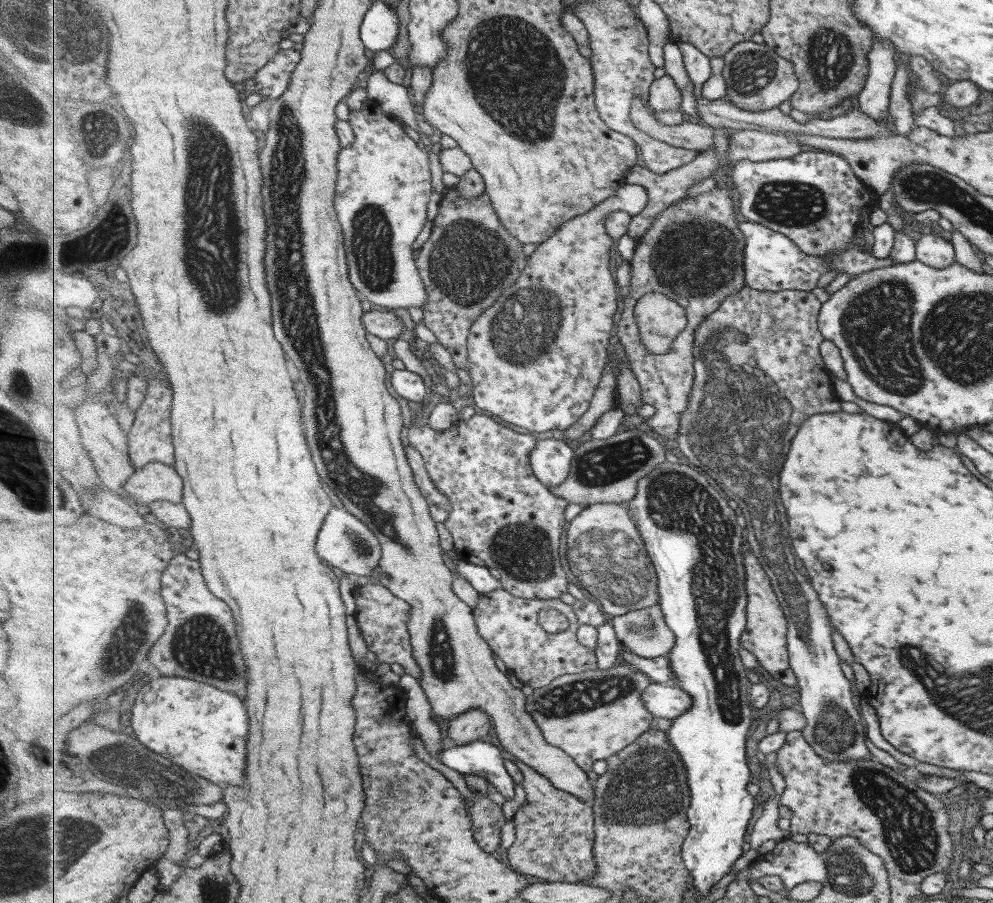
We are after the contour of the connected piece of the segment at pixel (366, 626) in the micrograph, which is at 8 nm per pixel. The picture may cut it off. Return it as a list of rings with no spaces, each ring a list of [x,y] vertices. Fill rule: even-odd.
[[[381,582],[377,584],[367,583],[356,589],[355,598],[355,620],[362,636],[367,644],[367,648],[376,655],[376,660],[387,664],[399,664],[405,672],[411,676],[421,679],[423,669],[414,655],[412,645],[412,634],[410,631],[410,620],[412,606],[402,598],[395,596],[390,588]]]

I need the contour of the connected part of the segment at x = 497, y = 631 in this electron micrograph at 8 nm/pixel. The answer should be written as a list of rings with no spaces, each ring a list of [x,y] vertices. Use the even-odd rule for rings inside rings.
[[[501,588],[481,594],[473,613],[479,632],[491,645],[495,654],[505,662],[507,670],[534,690],[549,686],[561,676],[598,669],[596,649],[583,646],[578,639],[581,624],[574,606],[564,604],[560,599],[519,598]],[[543,608],[553,608],[563,613],[569,620],[569,627],[559,633],[547,632],[539,624],[539,612]]]

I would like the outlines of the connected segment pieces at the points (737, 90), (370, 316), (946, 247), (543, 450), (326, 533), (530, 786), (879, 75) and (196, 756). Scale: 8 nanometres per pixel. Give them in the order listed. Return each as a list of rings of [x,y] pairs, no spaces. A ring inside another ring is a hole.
[[[743,41],[734,46],[725,59],[723,76],[728,89],[729,100],[743,110],[759,112],[774,109],[797,92],[800,85],[795,64],[785,60],[765,42]]]
[[[393,309],[367,311],[363,315],[362,323],[365,325],[368,333],[379,336],[383,340],[396,339],[401,336],[408,337],[405,322],[395,314]]]
[[[928,230],[914,243],[914,258],[931,268],[945,268],[956,262],[953,245]]]
[[[539,440],[531,451],[531,469],[549,488],[567,482],[573,464],[574,451],[563,440]]]
[[[333,507],[318,535],[318,553],[331,567],[340,569],[347,576],[369,578],[379,572],[382,546],[377,536],[359,517],[344,507]]]
[[[514,756],[512,762],[523,774],[522,784],[527,793],[527,802],[513,818],[516,839],[507,849],[507,858],[511,867],[523,875],[537,877],[546,882],[582,882],[597,876],[598,864],[594,855],[596,841],[594,807],[587,806],[585,801],[570,792],[555,788],[546,776],[521,759]]]
[[[872,36],[872,46],[867,53],[868,78],[854,104],[878,123],[884,121],[888,110],[890,84],[896,71],[894,55],[888,40],[876,40]]]
[[[161,675],[157,680],[153,679],[153,682],[144,684],[142,688],[143,690],[138,692],[134,701],[133,724],[131,724],[136,739],[141,744],[222,789],[227,784],[241,786],[246,782],[247,742],[249,742],[251,728],[249,726],[249,714],[247,714],[247,708],[245,708],[241,698],[237,698],[235,694],[223,692],[223,690],[219,690],[219,688],[210,684],[182,676]]]

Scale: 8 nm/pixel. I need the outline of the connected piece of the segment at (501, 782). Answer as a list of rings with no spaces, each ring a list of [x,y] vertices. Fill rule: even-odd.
[[[480,740],[455,744],[444,748],[439,760],[463,775],[476,774],[486,778],[505,799],[515,798],[515,780],[505,768],[505,758],[499,746]]]

